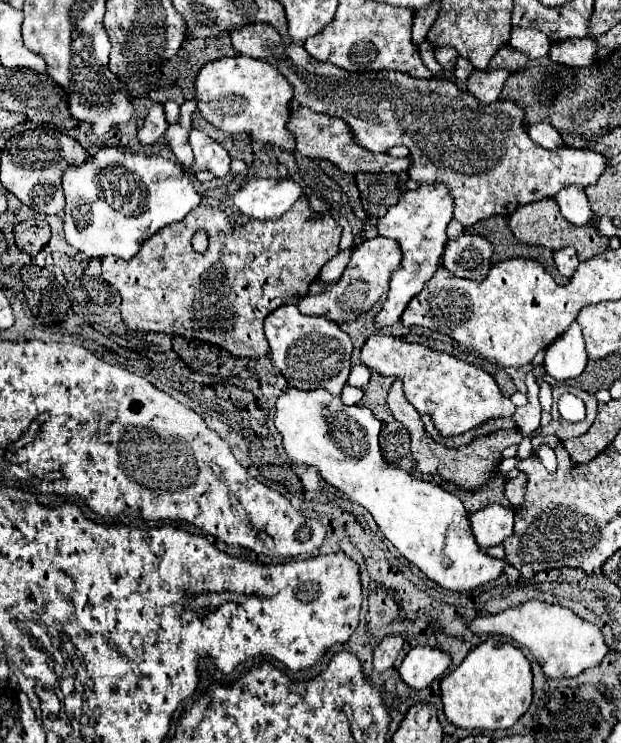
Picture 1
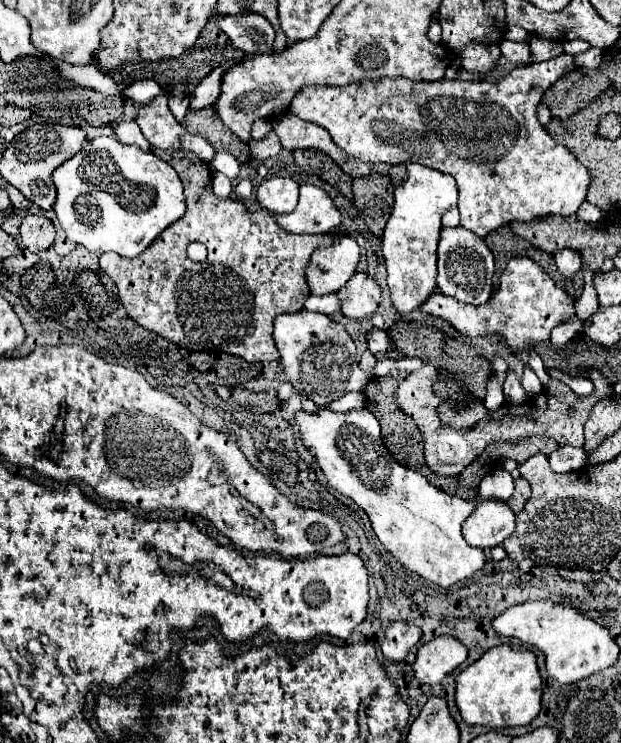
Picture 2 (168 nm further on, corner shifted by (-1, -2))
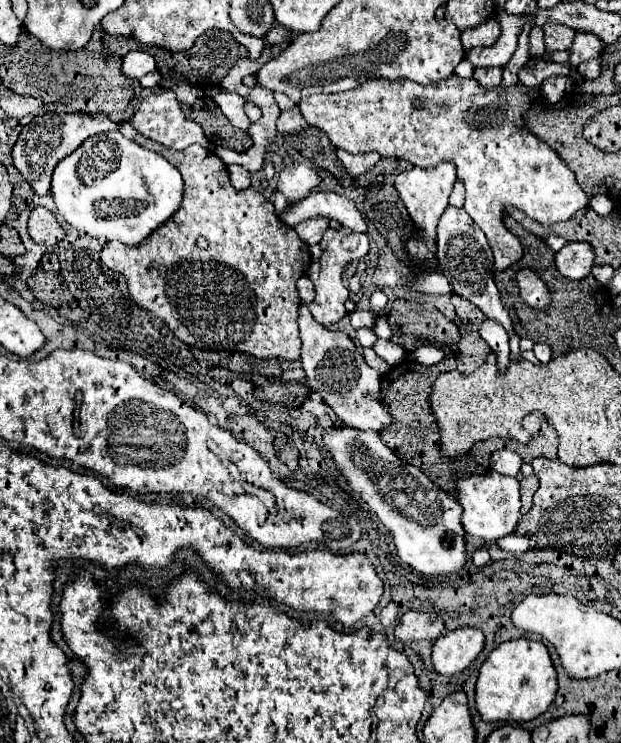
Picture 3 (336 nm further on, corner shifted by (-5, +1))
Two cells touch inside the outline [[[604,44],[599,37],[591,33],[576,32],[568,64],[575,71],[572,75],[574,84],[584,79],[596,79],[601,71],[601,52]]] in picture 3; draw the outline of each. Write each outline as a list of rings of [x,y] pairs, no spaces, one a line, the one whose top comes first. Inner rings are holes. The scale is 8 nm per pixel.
[[[576,32],[573,46],[570,46],[571,56],[568,61],[568,64],[575,71],[572,75],[575,85],[584,80],[580,73],[576,72],[578,65],[588,61],[588,59],[600,58],[603,48],[603,41],[599,37],[591,33]]]
[[[600,58],[588,59],[579,64],[576,72],[580,73],[584,79],[596,79],[599,77],[599,72],[601,71],[601,60]]]

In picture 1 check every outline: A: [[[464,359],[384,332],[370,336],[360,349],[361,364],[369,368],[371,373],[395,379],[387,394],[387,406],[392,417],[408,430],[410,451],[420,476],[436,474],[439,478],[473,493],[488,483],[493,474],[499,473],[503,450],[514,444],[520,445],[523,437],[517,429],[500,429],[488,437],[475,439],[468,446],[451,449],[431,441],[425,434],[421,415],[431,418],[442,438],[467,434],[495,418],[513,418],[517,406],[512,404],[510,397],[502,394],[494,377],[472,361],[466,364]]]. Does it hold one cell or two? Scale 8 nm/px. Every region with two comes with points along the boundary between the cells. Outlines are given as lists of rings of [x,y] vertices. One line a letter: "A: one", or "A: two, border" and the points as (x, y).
A: two, border (395, 381), (398, 380), (400, 382), (406, 400), (421, 414)

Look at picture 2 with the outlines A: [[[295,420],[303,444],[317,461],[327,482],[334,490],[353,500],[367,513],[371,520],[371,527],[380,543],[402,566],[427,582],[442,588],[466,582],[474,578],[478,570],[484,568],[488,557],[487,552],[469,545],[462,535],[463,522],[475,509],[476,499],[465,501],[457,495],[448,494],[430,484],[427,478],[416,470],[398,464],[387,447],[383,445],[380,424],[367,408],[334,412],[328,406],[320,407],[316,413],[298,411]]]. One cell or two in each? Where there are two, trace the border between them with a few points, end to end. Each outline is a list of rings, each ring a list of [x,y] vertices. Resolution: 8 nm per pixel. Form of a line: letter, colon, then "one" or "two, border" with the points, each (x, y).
A: one

